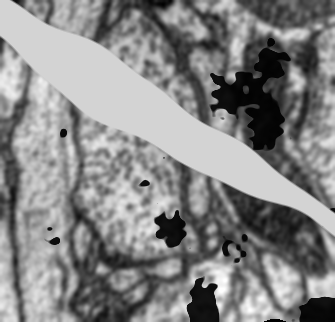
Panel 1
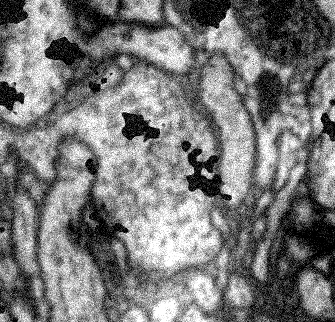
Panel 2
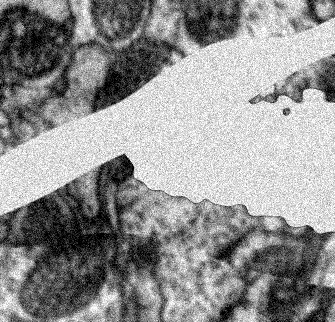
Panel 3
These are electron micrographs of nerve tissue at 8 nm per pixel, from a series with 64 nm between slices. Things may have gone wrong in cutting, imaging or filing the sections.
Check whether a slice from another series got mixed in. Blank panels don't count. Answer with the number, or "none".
none

